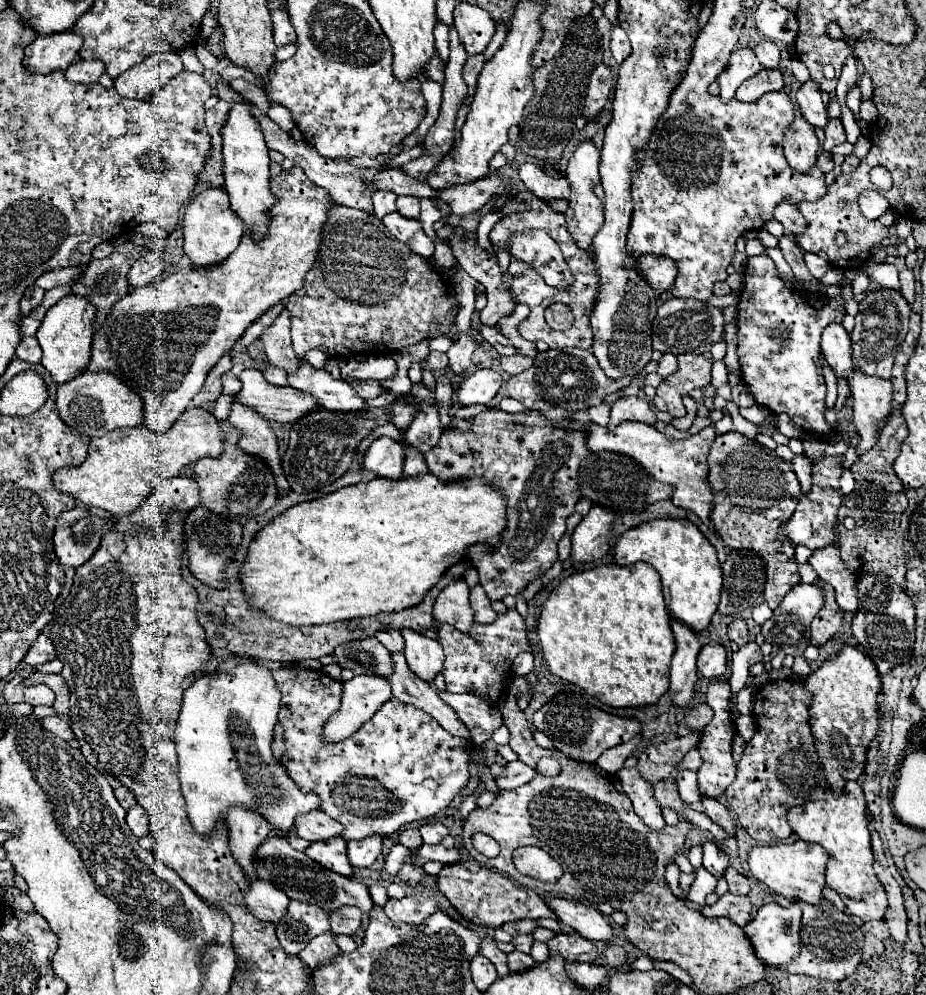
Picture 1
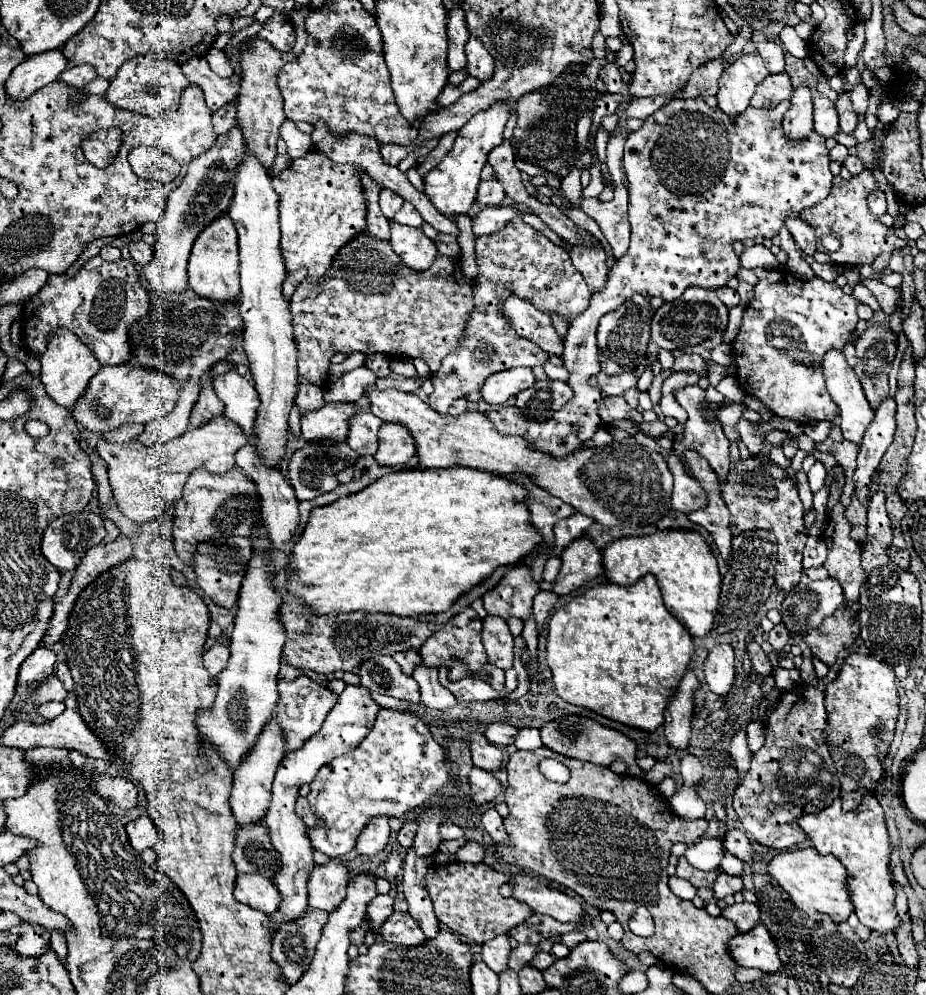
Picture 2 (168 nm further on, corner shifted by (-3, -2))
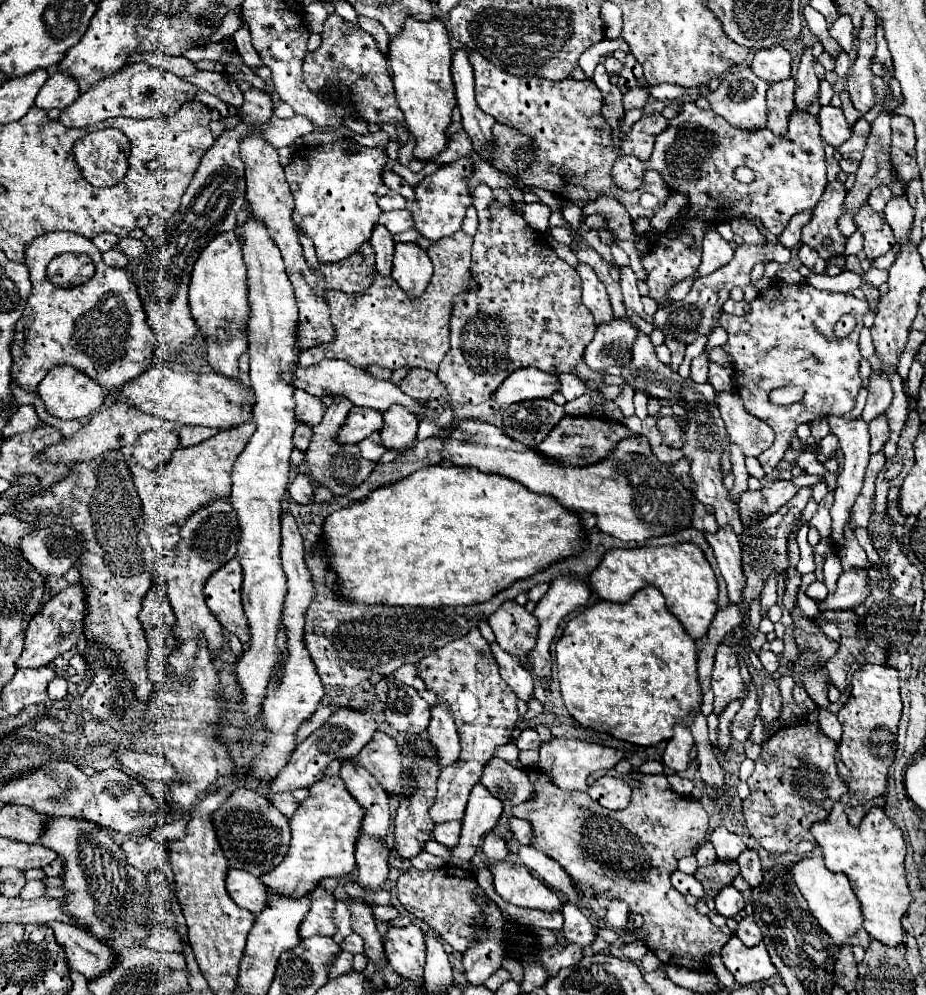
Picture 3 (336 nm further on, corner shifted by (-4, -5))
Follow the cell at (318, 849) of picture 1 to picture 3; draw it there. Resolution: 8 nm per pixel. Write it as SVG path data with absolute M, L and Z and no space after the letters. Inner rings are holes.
M319 885L315 889L315 893L311 895L311 899L313 899L311 909L301 923L301 939L311 937L315 933L333 935L337 931L337 925L335 925L335 919L333 919L333 909L335 909L335 903L337 903L335 897Z

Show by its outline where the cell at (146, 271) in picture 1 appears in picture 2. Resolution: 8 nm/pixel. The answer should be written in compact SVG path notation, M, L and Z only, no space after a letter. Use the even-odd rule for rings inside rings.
M132 242L132 244L128 244L128 248L130 248L130 256L132 256L132 260L136 262L136 264L140 264L140 266L144 266L144 264L148 264L150 260L152 260L152 256L154 256L154 248L152 246L148 246L146 242Z

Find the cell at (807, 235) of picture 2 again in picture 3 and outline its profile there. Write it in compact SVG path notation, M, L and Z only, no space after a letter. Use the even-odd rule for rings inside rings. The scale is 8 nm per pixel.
M801 243L801 245L799 245L799 259L801 259L801 263L803 263L805 267L813 269L813 273L825 273L825 265L827 265L827 263L819 257L819 253L817 253L813 247Z

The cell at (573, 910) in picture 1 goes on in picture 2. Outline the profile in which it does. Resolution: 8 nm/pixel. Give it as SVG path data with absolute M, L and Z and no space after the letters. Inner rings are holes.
M514 874L510 884L514 886L512 896L528 904L536 914L552 916L558 922L578 922L584 916L584 910L572 896L548 886L548 882L528 874Z

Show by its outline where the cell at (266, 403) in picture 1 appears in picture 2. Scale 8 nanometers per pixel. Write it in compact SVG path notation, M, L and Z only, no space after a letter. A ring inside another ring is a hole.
M364 396L356 400L356 404L324 404L322 410L300 420L304 440L332 440L344 444L348 436L348 420L350 416L356 416L356 412L370 412L370 404Z

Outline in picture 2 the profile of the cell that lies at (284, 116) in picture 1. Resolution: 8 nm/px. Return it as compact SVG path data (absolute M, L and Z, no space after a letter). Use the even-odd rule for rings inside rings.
M254 38L250 48L240 50L240 70L242 70L242 84L236 102L236 118L238 126L246 140L246 150L256 156L264 168L270 172L276 158L276 140L282 122L286 120L282 110L282 96L276 86L278 70L292 60L292 52L276 52L266 40Z

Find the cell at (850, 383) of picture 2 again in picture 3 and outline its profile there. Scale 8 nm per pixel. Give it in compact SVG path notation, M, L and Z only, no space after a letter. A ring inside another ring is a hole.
M855 417L855 419L835 419L831 425L831 433L839 439L839 445L845 453L845 461L843 461L843 467L839 469L839 475L837 475L837 489L835 489L835 501L833 501L833 507L831 507L831 517L833 517L833 541L835 543L841 543L841 535L843 535L843 527L845 523L849 521L851 517L851 507L861 491L861 483L863 483L863 475L865 475L865 469L867 469L867 463L869 463L869 423L863 421L863 417Z

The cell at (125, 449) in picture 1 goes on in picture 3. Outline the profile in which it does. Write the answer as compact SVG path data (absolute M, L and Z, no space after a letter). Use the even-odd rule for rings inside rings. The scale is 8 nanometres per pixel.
M253 421L241 423L231 429L223 429L215 437L201 441L193 447L179 447L173 451L173 459L157 471L149 471L135 459L129 459L127 467L139 493L145 521L155 525L185 521L195 511L195 507L201 507L207 501L213 501L215 497L227 497L231 487L233 463L245 449L245 443L253 435L253 431Z

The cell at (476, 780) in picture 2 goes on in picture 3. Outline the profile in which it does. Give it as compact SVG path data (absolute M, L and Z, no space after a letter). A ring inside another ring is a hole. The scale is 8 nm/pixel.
M481 783L473 785L467 811L463 817L461 839L459 839L459 845L453 847L453 861L451 861L453 865L471 869L469 861L475 855L477 845L495 827L495 823L501 817L501 811L503 807L499 797L495 797L491 791L481 787Z

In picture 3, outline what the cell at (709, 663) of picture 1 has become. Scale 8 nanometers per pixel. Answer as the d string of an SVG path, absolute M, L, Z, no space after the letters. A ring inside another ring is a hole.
M721 645L715 655L715 667L713 667L713 681L711 681L713 693L715 693L715 709L713 713L721 713L731 701L743 697L743 679L739 673L737 655L731 645Z

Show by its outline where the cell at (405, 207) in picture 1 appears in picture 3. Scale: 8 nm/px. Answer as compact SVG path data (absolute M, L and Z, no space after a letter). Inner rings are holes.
M409 209L381 213L379 223L385 225L391 233L403 233L403 231L407 231L407 229L413 227L413 213Z

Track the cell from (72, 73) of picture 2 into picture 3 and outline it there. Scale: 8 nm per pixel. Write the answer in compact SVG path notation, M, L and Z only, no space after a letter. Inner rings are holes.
M55 73L47 79L43 89L39 91L35 105L41 109L65 109L79 97L79 85L77 79L65 73Z

